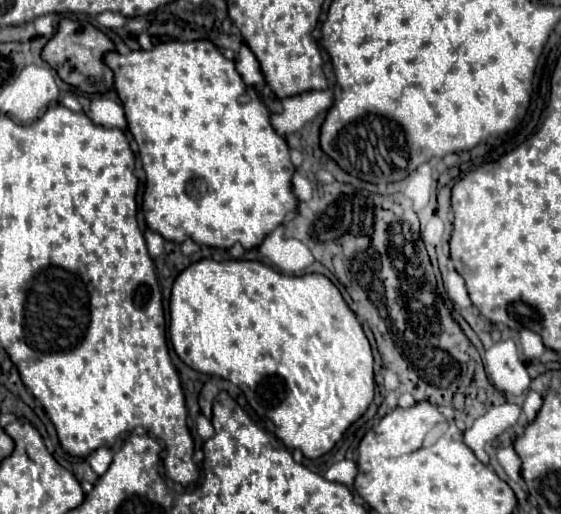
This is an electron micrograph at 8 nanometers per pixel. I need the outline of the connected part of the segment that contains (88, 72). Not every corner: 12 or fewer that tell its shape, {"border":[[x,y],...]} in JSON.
{"border":[[63,19],[41,57],[71,87],[107,93],[111,39]]}

